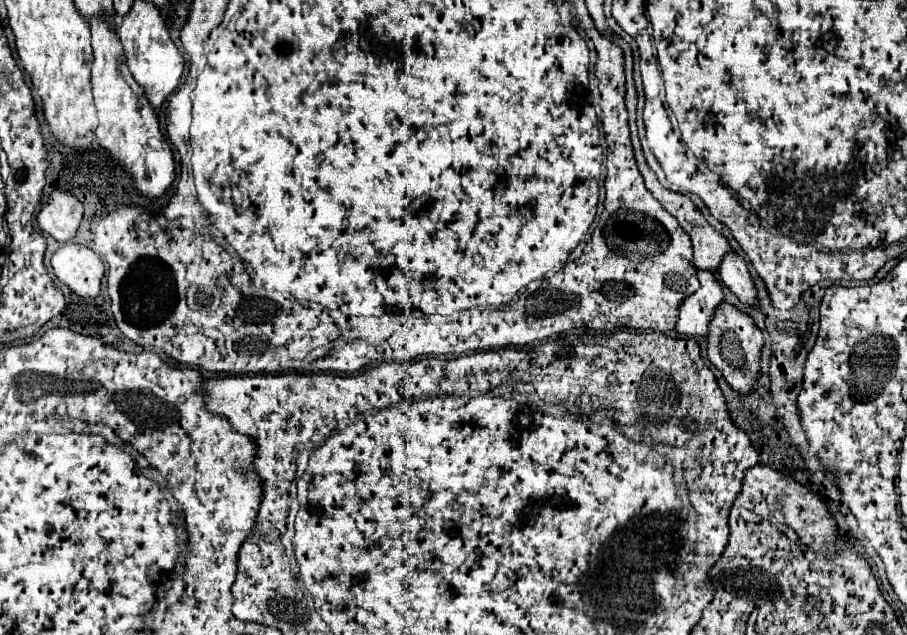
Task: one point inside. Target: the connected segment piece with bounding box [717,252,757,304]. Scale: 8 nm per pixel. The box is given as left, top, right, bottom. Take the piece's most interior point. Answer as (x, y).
(733, 272)

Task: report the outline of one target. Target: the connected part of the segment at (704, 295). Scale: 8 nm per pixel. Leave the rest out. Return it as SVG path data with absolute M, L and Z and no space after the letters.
M697 270L697 278L701 282L699 290L687 296L679 306L675 332L681 336L707 336L707 324L715 308L723 302L721 284L715 280L713 272Z

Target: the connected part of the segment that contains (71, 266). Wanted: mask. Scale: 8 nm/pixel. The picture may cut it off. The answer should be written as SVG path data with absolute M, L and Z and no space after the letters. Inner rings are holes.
M65 242L51 256L55 276L75 294L97 296L103 278L103 260L87 246Z

